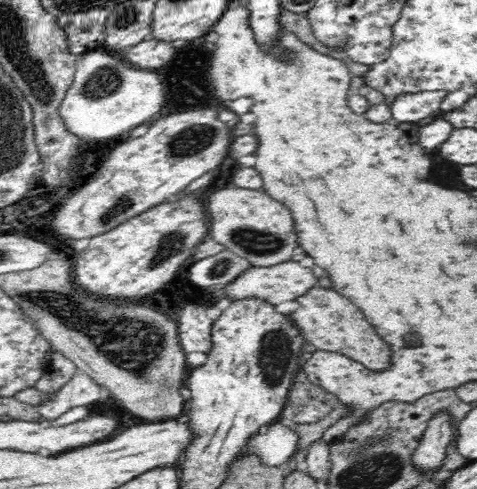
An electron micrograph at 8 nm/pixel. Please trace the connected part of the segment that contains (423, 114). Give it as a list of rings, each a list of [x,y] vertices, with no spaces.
[[[443,90],[398,94],[390,104],[392,120],[418,123],[422,118],[439,117],[441,102],[446,95]]]

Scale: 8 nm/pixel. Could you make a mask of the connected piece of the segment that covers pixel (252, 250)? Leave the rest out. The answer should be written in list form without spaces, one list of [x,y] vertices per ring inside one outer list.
[[[234,185],[213,191],[204,201],[208,216],[208,236],[234,254],[247,259],[251,266],[266,267],[290,261],[299,252],[298,235],[290,210],[261,189]]]

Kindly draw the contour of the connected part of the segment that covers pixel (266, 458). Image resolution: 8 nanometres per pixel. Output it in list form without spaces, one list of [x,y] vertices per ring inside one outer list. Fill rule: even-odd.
[[[283,420],[266,426],[264,434],[262,432],[254,434],[244,446],[240,456],[259,456],[262,465],[278,466],[288,462],[296,454],[298,445],[299,435],[291,428],[290,423]]]

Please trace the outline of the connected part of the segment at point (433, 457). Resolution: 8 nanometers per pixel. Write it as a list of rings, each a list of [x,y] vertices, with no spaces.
[[[446,410],[432,415],[428,428],[423,432],[422,440],[412,456],[413,465],[420,472],[430,472],[442,466],[446,448],[455,436],[453,420]]]

